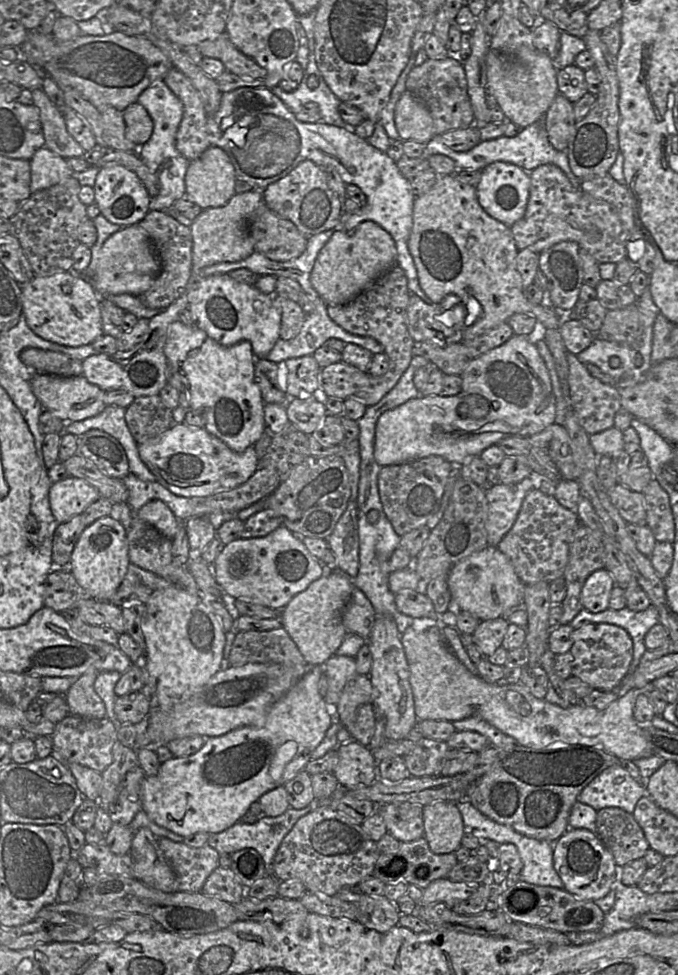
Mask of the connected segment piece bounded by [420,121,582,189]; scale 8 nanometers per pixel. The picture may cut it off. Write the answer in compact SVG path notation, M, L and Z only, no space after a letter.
M538 121L530 126L522 128L521 131L514 137L502 136L496 139L480 141L472 149L465 152L457 152L448 148L441 142L440 135L435 135L426 143L420 158L428 159L431 155L435 154L445 155L452 159L456 163L457 169L476 171L482 171L486 166L497 161L517 165L528 173L531 173L540 165L553 164L559 167L566 174L574 187L580 189L582 183L582 181L574 175L570 168L567 151L556 150L549 142L544 121Z

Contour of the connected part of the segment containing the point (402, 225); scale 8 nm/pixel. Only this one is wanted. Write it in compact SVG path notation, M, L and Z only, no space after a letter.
M240 87L222 93L219 109L207 117L207 131L212 146L222 148L229 156L237 179L246 181L254 189L265 189L304 160L311 160L321 168L333 168L346 185L358 186L365 194L366 202L361 209L347 217L342 213L342 227L353 229L364 221L373 221L385 229L396 244L397 265L405 272L410 293L416 294L429 305L434 304L419 285L417 270L408 249L416 197L410 181L401 174L396 162L386 152L344 128L298 121L266 87Z

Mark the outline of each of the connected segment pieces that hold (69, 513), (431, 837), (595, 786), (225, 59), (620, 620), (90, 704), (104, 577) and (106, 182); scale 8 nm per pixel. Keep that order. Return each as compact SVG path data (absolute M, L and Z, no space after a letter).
M68 478L52 483L49 493L50 508L57 522L65 523L81 515L101 496L97 488L81 478Z
M436 801L423 806L424 838L435 854L449 854L461 846L465 825L457 804Z
M620 764L606 768L579 794L577 801L597 812L607 807L618 807L633 813L638 800L648 796L643 782L635 780Z
M225 32L213 40L200 42L197 49L202 56L220 60L227 71L244 79L263 81L266 77L266 69L239 51Z
M651 604L643 611L633 611L626 606L619 610L607 608L594 613L583 607L569 624L575 629L589 622L618 625L629 633L633 642L633 659L626 675L632 675L647 650L644 643L646 633L660 621L656 607Z
M89 667L74 680L65 694L69 714L82 718L105 718L105 705L93 687L98 673L99 671L96 668Z
M105 516L82 532L71 554L69 571L92 599L109 602L122 583L129 564L127 530L116 518Z
M118 164L100 168L94 184L95 203L100 213L111 223L122 227L139 223L149 212L150 195L133 171Z

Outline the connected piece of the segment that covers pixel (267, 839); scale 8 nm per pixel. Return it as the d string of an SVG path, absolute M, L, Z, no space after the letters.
M315 799L310 805L303 809L294 809L289 807L289 809L287 809L280 816L270 817L263 814L260 819L254 824L246 824L238 821L222 832L209 834L208 844L212 848L214 848L220 855L231 855L232 853L244 848L253 848L262 856L267 868L267 874L269 874L275 854L283 838L290 832L295 823L302 816L317 809L318 807L318 800Z

